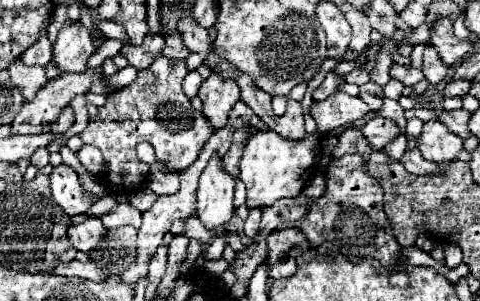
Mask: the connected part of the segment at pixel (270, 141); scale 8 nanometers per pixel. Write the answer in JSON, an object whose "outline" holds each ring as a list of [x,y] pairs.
{"outline":[[[275,130],[253,134],[247,140],[239,162],[239,178],[247,186],[247,208],[267,208],[279,198],[297,198],[317,166],[317,156],[323,140],[325,138],[321,132],[307,134],[301,140],[283,138]]]}

